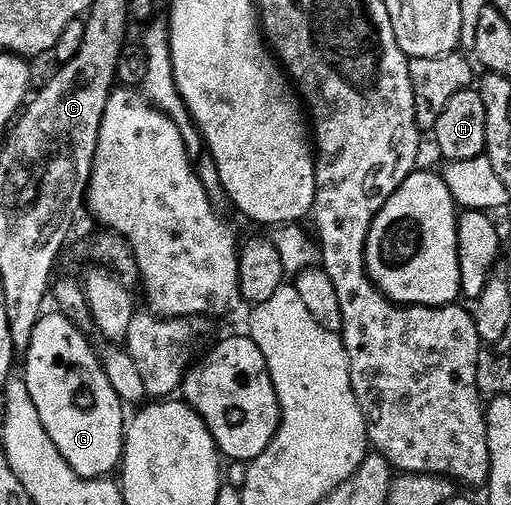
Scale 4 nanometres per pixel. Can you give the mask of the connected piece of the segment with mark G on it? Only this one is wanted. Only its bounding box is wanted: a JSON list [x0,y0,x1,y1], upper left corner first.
[22,314,126,479]

